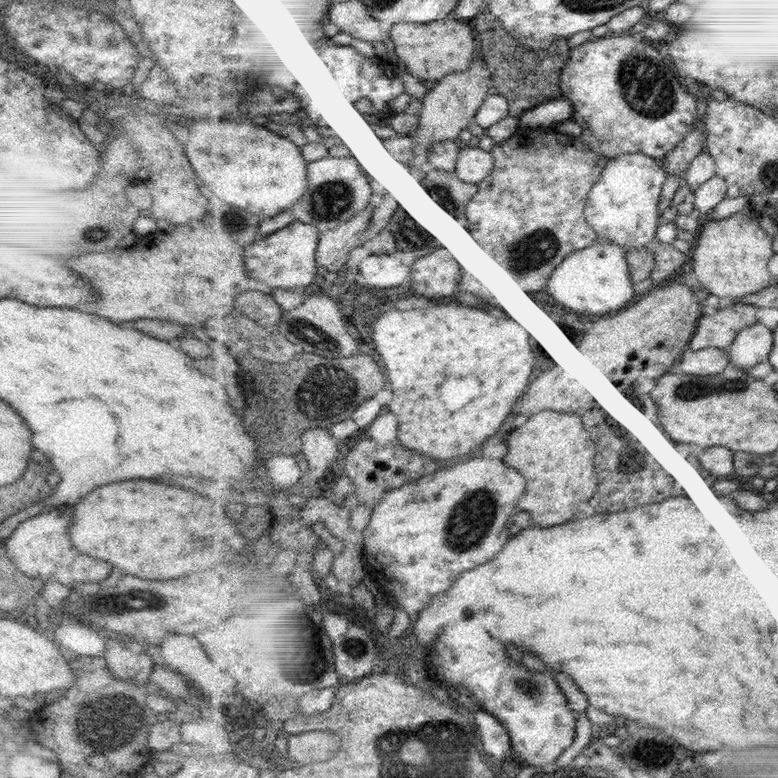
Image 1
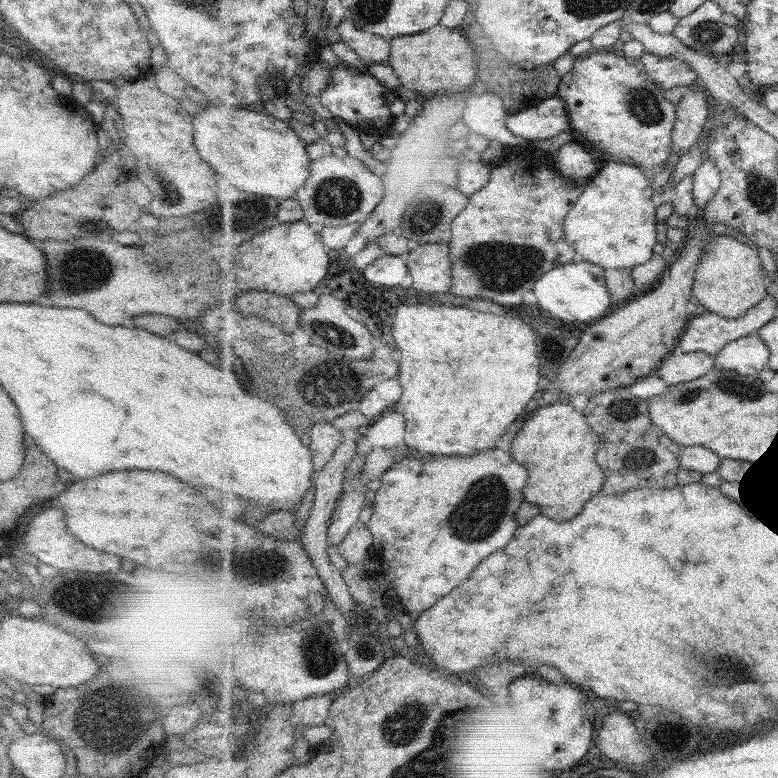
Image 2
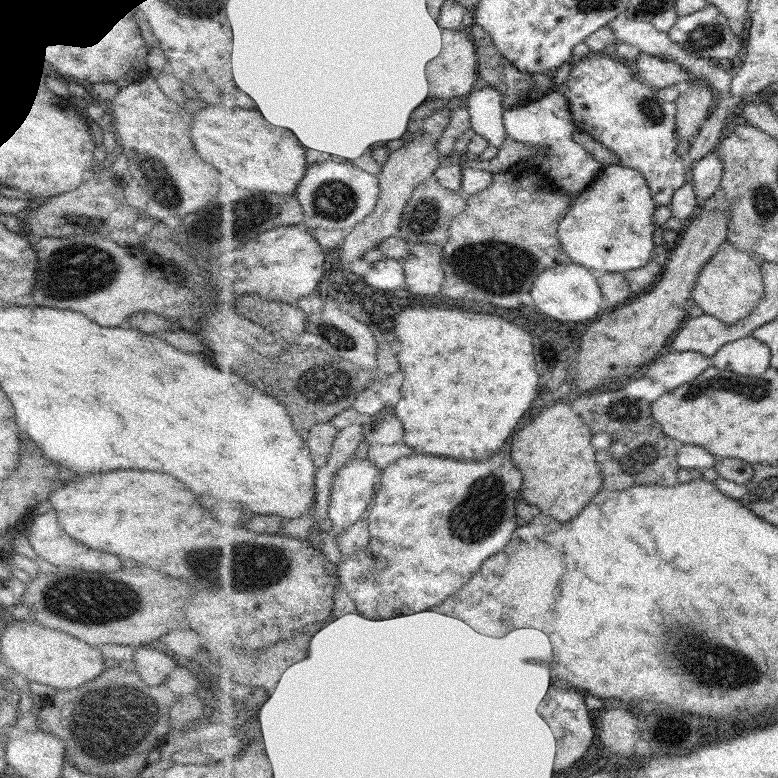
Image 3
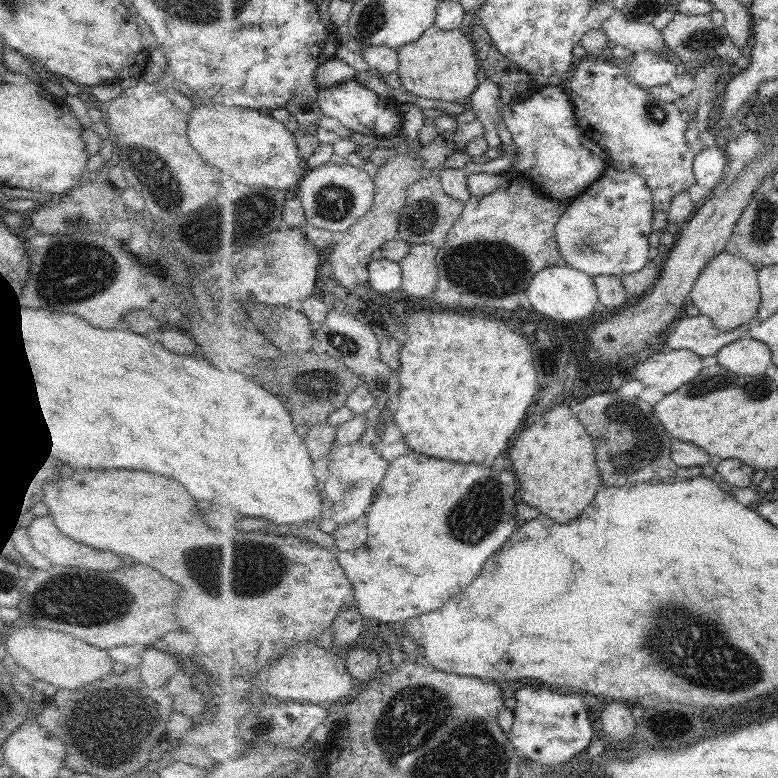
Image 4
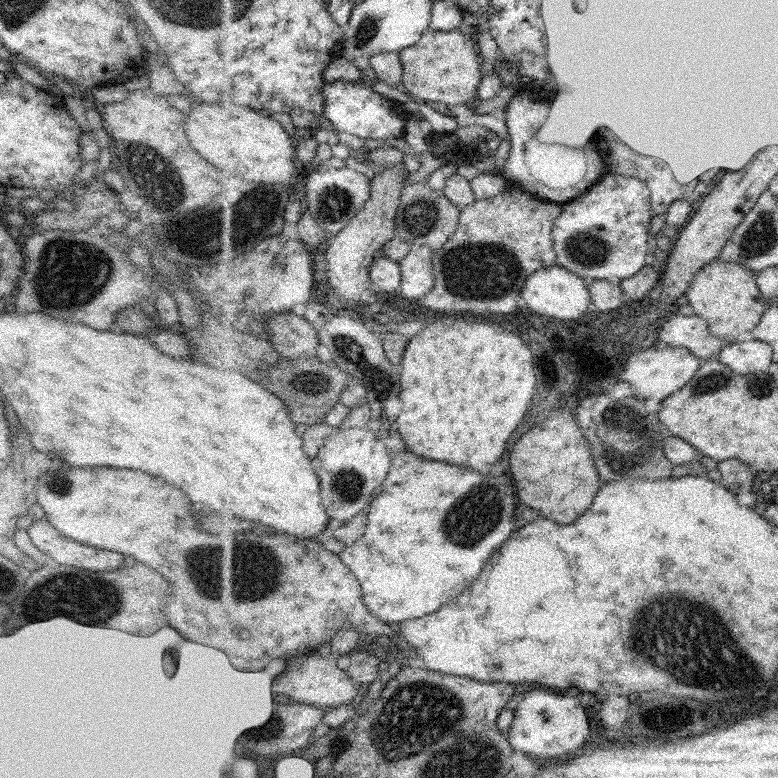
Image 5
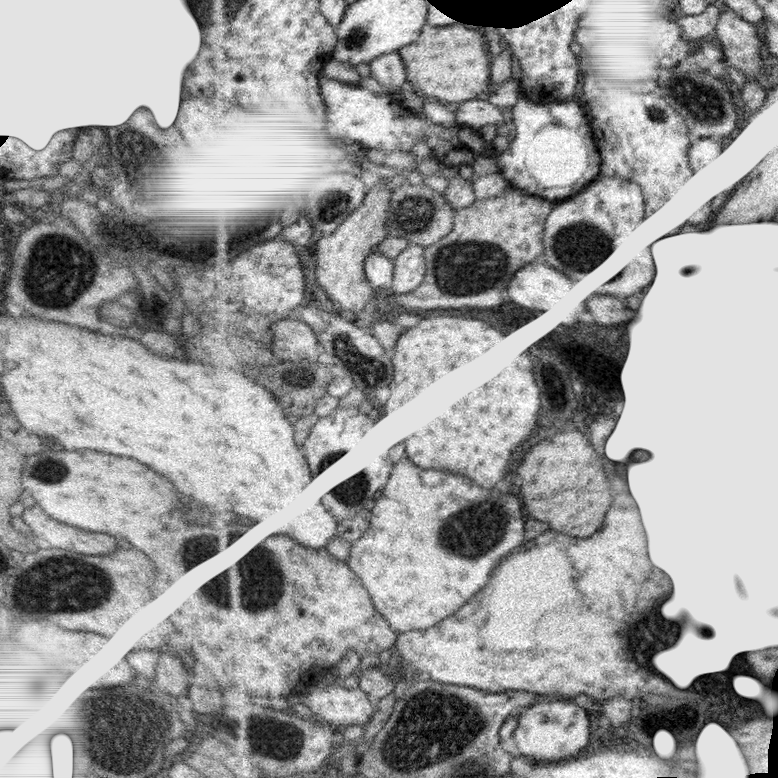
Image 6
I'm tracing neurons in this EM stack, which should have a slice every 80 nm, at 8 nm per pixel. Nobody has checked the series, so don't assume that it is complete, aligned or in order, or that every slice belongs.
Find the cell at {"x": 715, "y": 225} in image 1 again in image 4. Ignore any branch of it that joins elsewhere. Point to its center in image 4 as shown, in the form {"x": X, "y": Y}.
{"x": 729, "y": 292}

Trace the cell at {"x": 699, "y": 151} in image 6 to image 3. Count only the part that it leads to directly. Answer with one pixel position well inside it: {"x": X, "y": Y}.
{"x": 708, "y": 175}

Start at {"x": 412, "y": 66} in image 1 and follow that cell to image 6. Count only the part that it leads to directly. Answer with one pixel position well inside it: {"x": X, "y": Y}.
{"x": 452, "y": 63}

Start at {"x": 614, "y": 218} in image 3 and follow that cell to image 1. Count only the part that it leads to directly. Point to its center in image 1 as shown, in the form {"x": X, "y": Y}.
{"x": 624, "y": 208}

